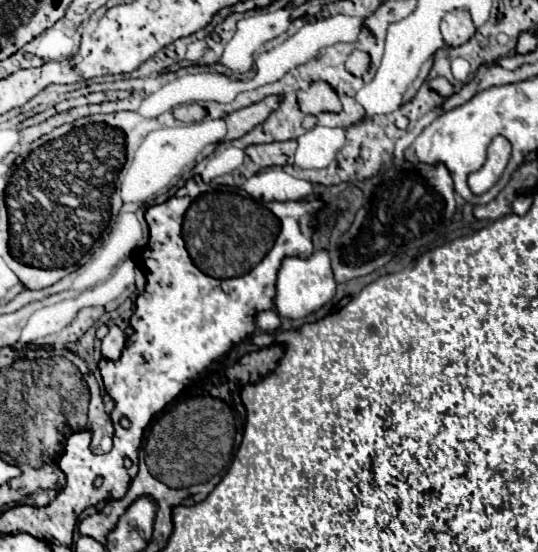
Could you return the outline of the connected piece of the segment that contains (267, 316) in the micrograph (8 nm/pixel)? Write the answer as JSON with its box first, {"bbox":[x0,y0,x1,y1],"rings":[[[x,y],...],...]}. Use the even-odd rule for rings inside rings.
{"bbox":[256,310,280,332],"rings":[[[264,310],[256,318],[256,326],[266,332],[274,332],[280,326],[280,316],[276,316],[274,310]]]}

